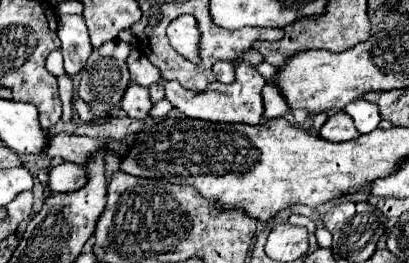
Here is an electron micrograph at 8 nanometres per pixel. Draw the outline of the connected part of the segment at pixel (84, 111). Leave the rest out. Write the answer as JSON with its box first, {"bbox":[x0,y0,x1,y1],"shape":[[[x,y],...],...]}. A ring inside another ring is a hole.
{"bbox":[73,96,93,122],"shape":[[[74,96],[73,106],[81,120],[86,121],[86,122],[92,120],[93,111],[91,110],[91,107],[89,106],[89,104],[87,104],[80,98]]]}

